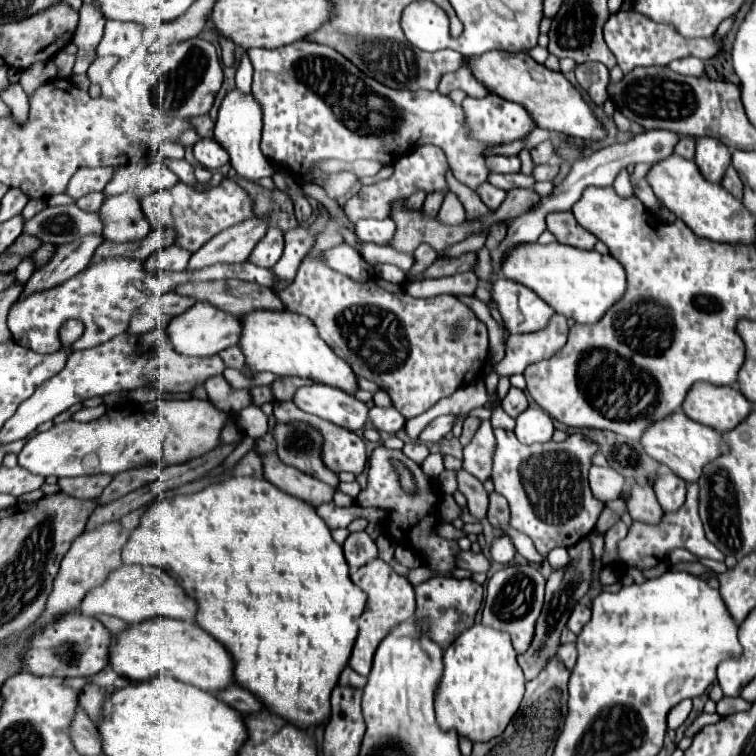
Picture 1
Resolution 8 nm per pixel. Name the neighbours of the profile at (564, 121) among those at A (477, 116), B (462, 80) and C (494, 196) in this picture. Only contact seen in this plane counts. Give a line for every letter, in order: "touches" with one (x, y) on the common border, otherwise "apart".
A: touches (518, 104)
B: touches (476, 78)
C: apart

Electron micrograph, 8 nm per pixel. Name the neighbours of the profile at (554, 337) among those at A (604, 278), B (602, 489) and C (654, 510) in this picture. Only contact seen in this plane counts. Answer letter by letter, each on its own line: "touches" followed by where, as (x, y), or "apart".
A: touches (561, 314)
B: apart
C: apart

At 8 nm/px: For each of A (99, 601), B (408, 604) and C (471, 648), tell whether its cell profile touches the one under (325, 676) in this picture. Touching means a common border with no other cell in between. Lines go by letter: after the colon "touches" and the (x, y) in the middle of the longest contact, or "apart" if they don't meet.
A: touches (173, 579)
B: touches (360, 615)
C: apart

